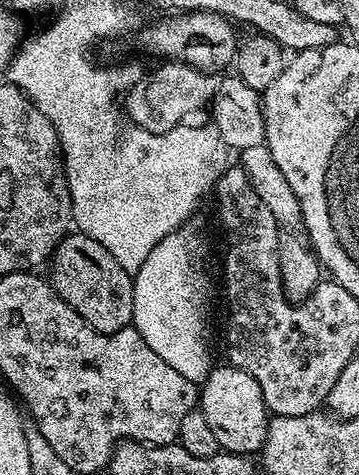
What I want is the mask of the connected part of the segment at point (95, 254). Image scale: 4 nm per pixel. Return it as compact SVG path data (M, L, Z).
M80 233L65 234L57 242L48 267L47 275L57 295L63 297L91 329L110 335L132 324L133 275L125 271L99 241Z

